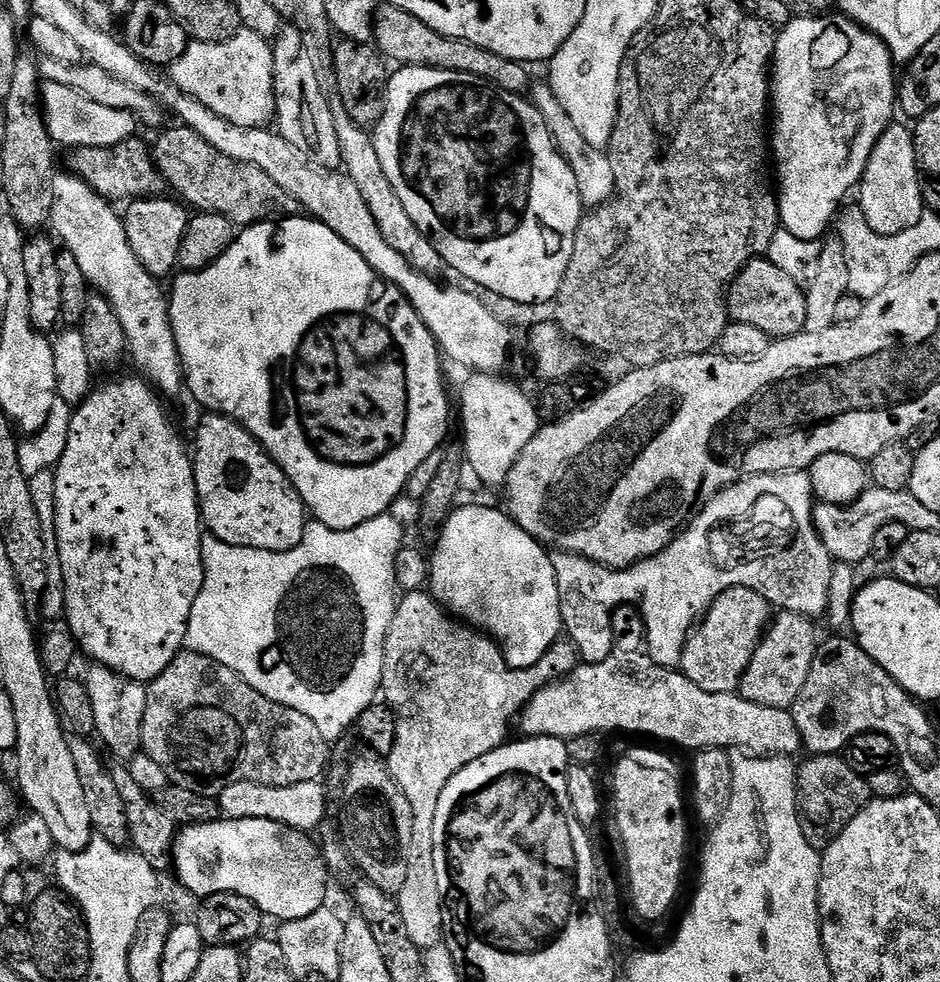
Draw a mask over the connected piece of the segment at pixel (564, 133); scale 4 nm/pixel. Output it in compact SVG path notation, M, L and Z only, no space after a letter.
M533 83L530 88L530 99L534 107L542 114L557 150L574 170L580 197L584 200L585 205L589 209L595 210L607 204L616 194L614 166L610 162L607 151L598 146L590 146L590 142L586 142L586 138L582 138L582 130L578 130L578 126L574 126L570 114L566 114L566 106L562 106L562 102L558 102L558 94L552 89L551 83Z

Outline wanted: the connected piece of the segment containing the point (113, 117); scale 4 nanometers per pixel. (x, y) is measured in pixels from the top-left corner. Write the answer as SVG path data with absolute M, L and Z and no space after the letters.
M49 80L43 81L40 102L50 138L53 144L61 149L113 148L137 135L138 121L135 116L130 115L126 110L101 106L86 94L78 94L78 90L70 90L70 86L62 86L58 82Z

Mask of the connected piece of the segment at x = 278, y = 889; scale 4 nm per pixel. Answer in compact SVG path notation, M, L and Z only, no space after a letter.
M221 818L209 824L189 824L177 835L172 860L174 868L176 864L177 878L184 883L185 890L193 892L196 898L219 892L242 894L242 898L250 898L250 902L257 904L265 917L277 916L280 922L306 918L306 914L314 914L325 907L327 901L324 899L328 896L330 873L317 841L309 833L278 822Z

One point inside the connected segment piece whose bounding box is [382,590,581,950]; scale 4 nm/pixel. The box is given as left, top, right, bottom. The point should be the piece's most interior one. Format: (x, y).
(454, 696)

